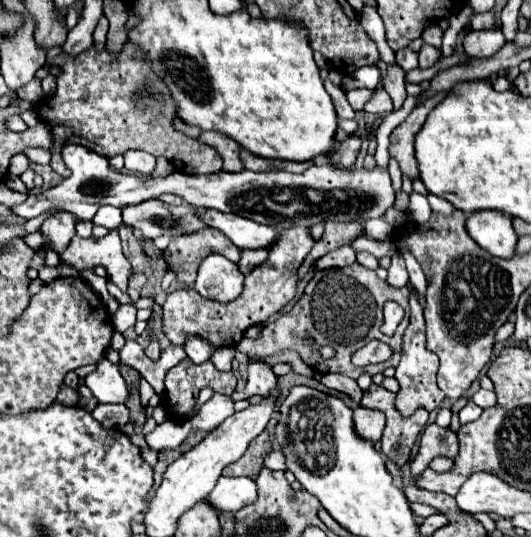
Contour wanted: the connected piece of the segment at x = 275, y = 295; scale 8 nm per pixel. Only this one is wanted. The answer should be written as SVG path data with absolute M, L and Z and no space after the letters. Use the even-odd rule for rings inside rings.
M289 227L281 231L277 241L269 247L267 261L257 265L249 275L245 275L243 293L229 303L201 297L195 289L173 291L163 303L163 333L175 345L183 345L185 335L201 335L217 347L237 345L249 327L265 323L271 315L281 311L295 297L297 269L313 245L315 239L311 237L309 227Z

